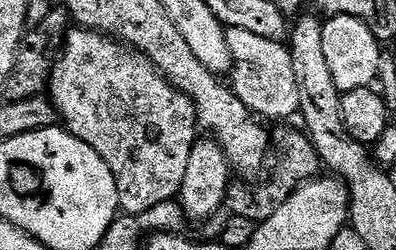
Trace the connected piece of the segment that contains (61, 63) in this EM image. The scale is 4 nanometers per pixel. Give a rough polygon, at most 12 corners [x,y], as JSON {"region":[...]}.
{"region":[[81,26],[48,95],[123,213],[177,197],[198,109]]}

